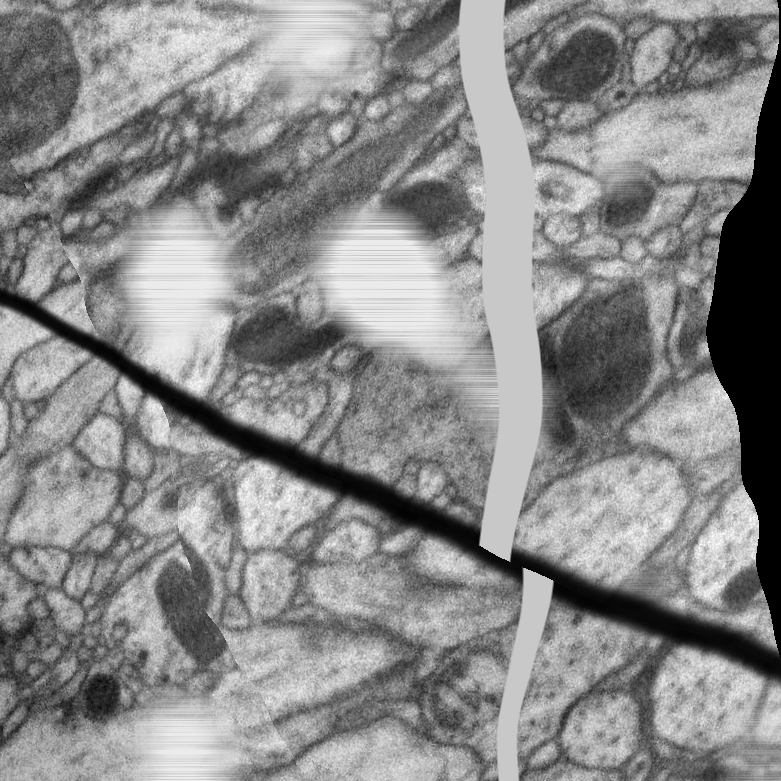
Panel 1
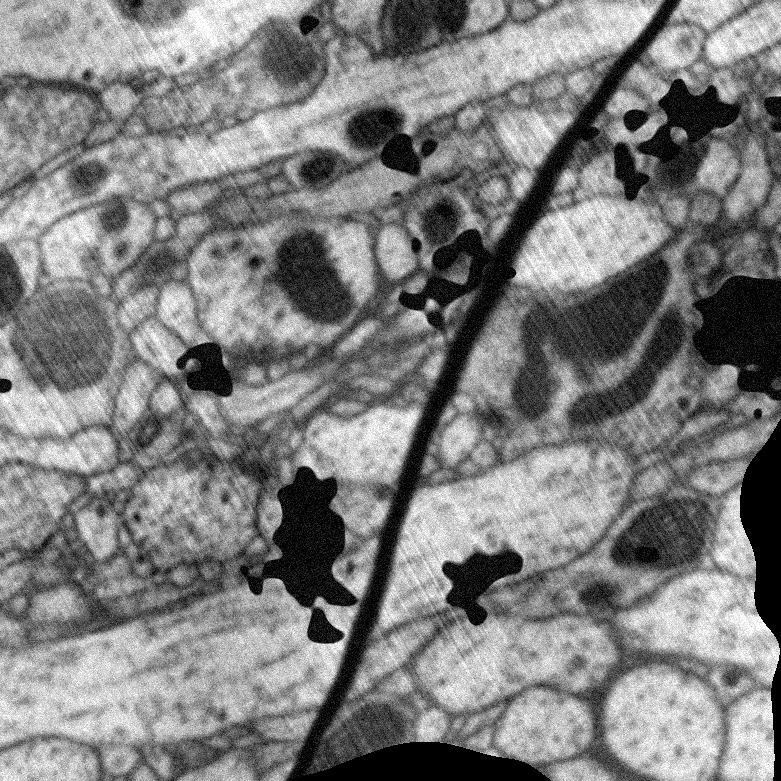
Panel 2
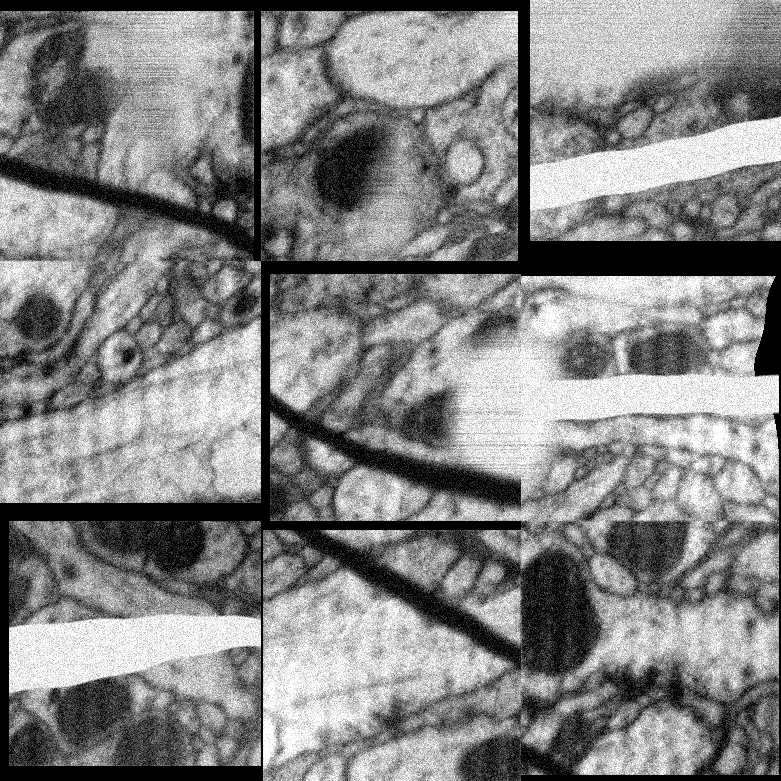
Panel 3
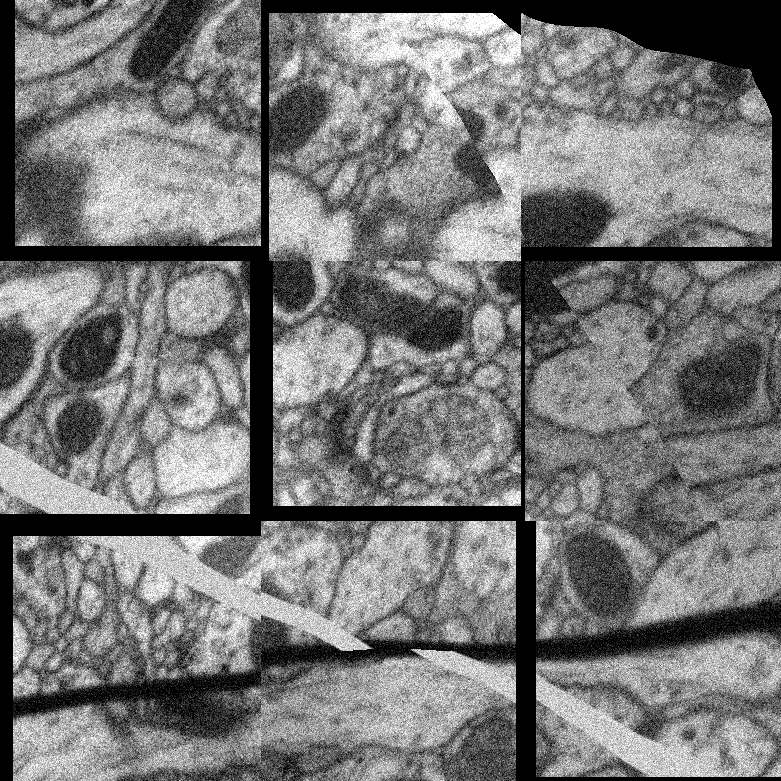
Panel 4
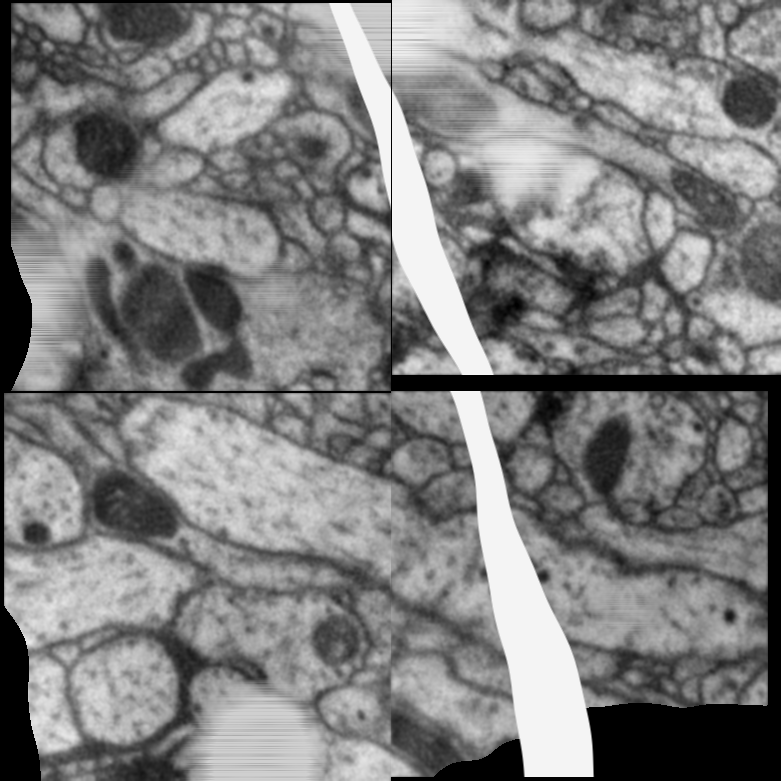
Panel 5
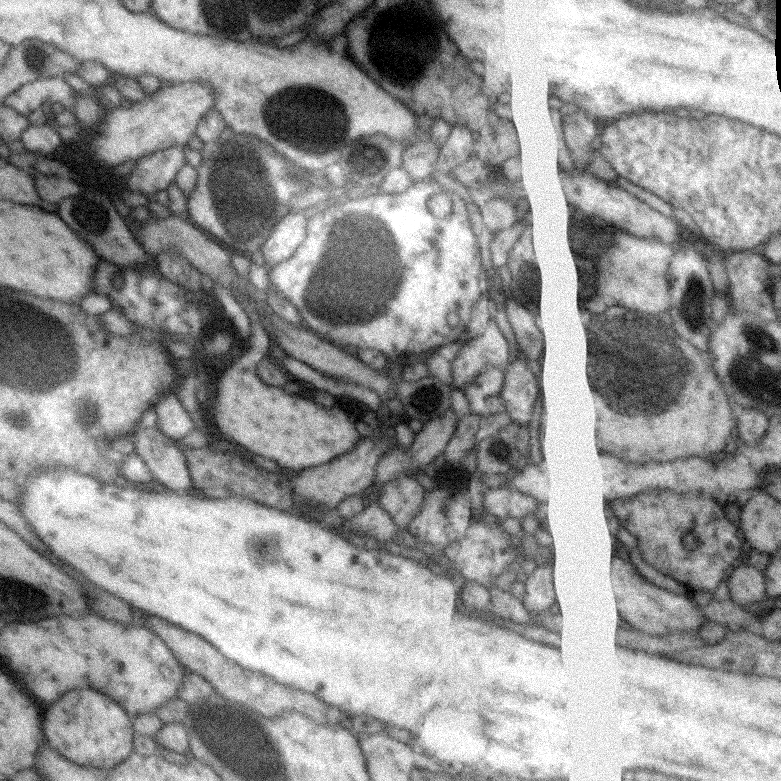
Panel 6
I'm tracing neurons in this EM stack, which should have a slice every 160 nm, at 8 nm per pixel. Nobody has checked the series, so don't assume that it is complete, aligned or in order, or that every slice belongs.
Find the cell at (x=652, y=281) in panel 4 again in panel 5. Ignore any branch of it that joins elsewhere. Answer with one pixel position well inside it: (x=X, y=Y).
(x=174, y=168)

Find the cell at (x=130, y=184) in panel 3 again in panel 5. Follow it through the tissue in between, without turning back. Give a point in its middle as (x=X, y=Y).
(x=659, y=220)

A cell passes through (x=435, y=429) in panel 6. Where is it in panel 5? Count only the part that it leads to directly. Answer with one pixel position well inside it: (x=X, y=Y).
(x=656, y=295)

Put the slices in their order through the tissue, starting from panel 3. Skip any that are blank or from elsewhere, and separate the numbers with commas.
3, 6, 2, 5, 1, 4

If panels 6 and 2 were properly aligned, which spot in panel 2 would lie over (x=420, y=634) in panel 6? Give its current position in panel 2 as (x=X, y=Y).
(x=230, y=637)

